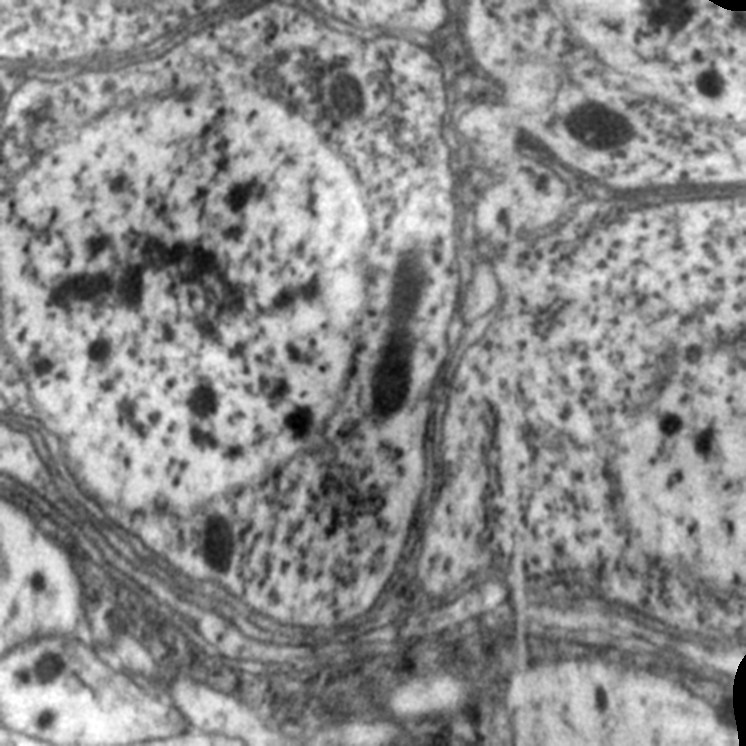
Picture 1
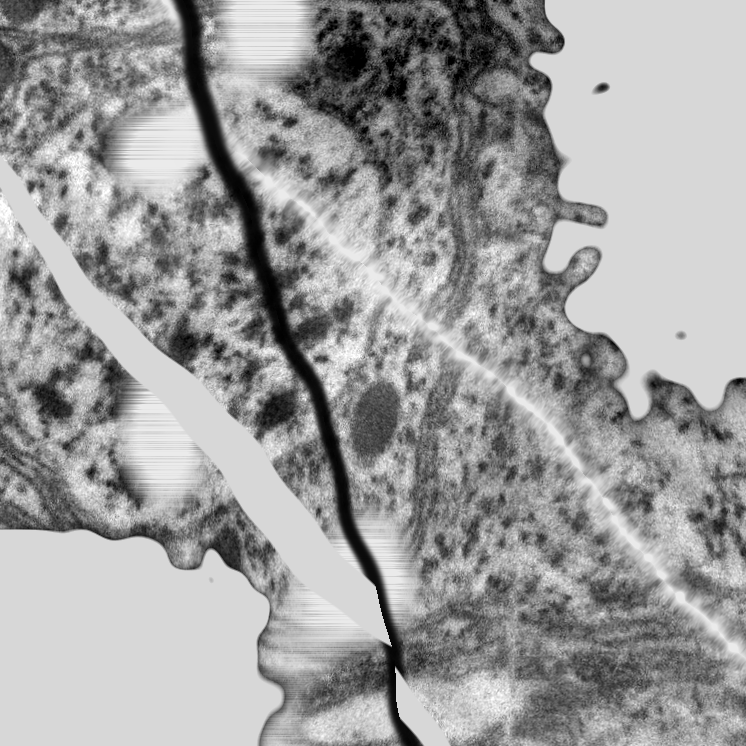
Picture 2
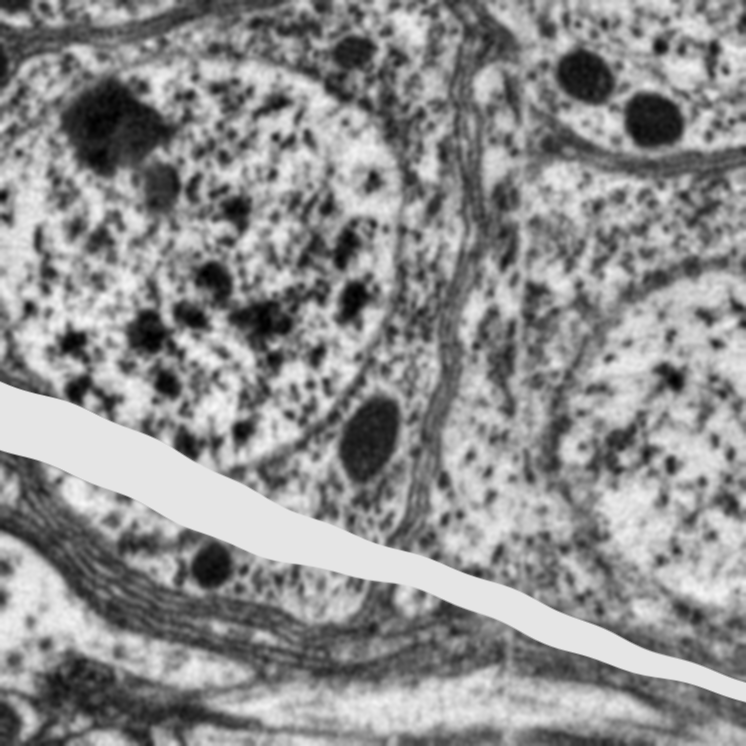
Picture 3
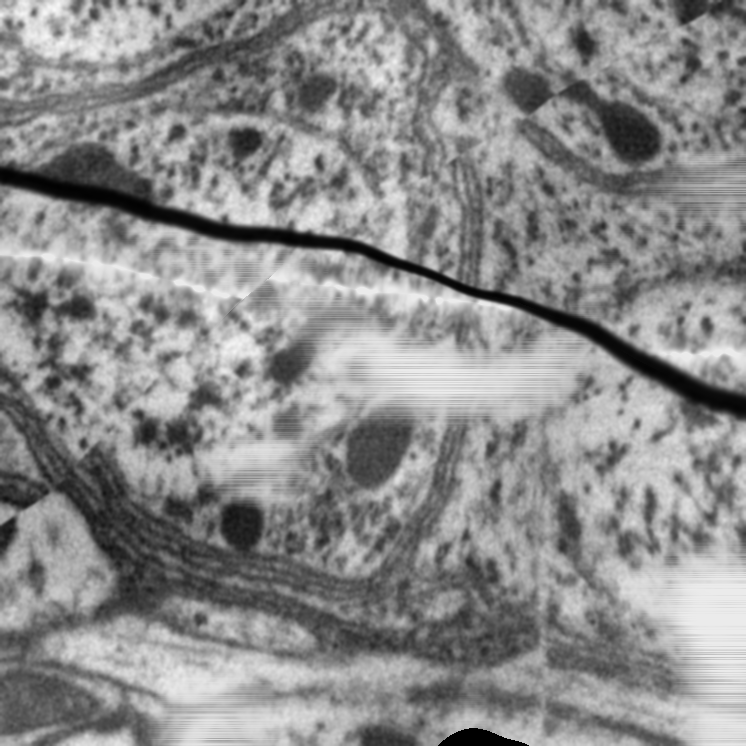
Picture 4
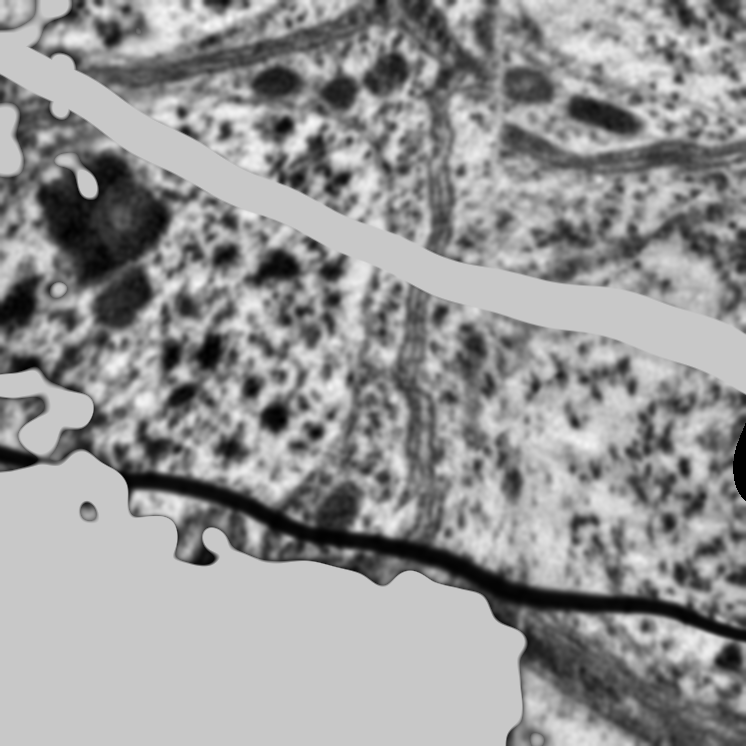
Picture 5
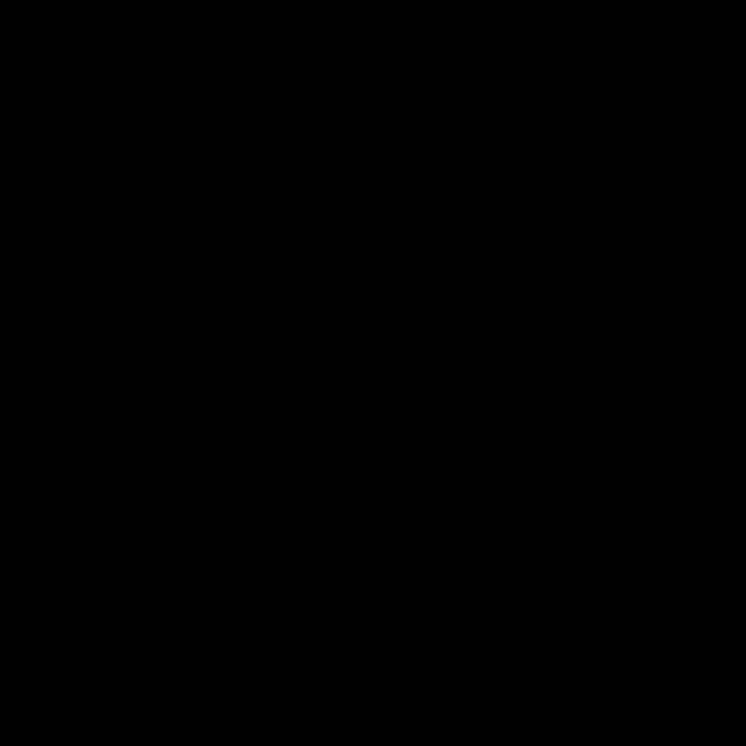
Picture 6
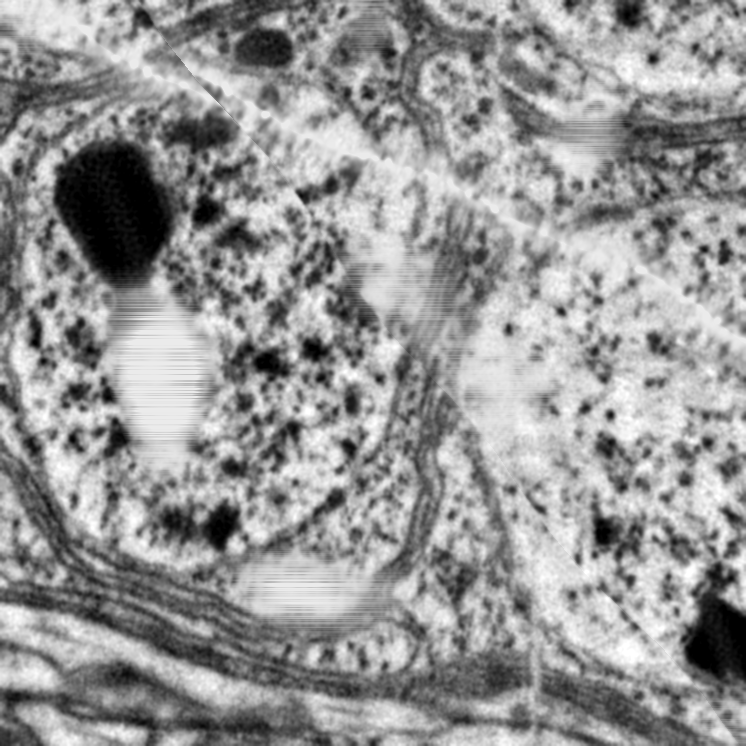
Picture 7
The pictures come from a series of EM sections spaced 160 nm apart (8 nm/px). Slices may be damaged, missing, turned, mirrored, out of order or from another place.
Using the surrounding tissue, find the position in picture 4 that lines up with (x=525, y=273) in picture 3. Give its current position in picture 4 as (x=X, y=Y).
(x=527, y=286)

